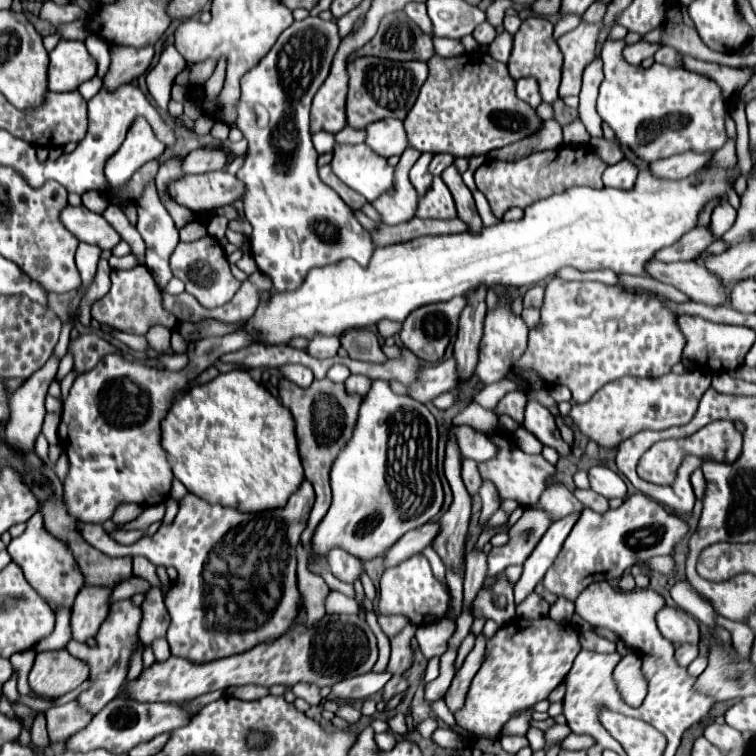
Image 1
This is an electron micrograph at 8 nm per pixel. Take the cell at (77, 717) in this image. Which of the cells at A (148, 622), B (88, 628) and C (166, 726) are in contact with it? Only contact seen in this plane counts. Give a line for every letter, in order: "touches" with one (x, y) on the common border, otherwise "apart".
A: apart
B: apart
C: touches (81, 729)

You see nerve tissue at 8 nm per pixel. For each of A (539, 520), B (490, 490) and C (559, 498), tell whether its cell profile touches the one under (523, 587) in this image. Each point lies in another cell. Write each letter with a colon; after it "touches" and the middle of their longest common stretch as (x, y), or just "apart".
A: touches (536, 544)
B: apart
C: touches (565, 516)

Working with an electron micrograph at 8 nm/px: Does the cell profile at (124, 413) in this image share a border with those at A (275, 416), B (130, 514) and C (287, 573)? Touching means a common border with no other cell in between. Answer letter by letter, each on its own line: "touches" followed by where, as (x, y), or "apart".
A: touches (160, 438)
B: touches (126, 504)
C: touches (90, 523)

